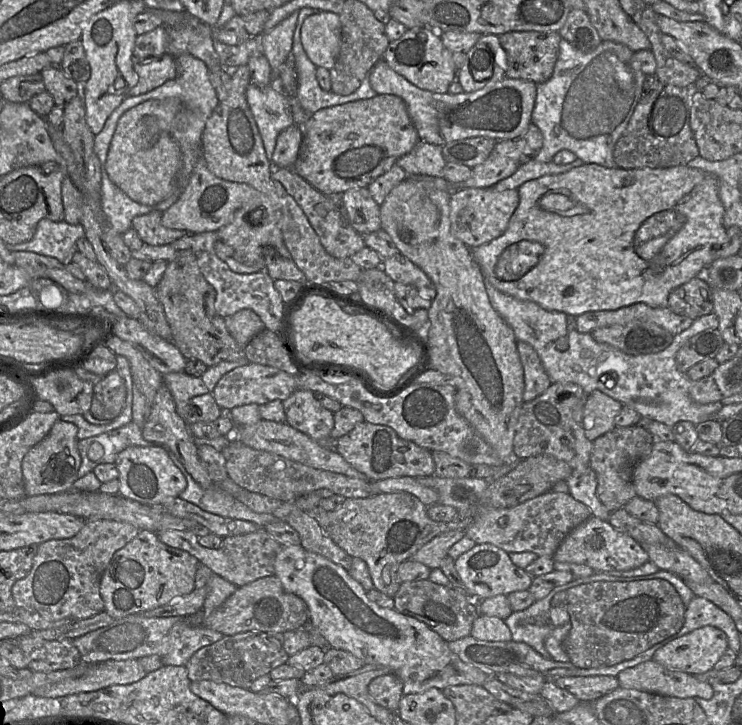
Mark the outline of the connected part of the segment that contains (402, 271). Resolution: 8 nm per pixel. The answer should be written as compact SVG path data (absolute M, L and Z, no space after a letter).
M401 253L383 259L381 267L395 283L416 287L420 295L430 301L436 297L436 288L430 278Z

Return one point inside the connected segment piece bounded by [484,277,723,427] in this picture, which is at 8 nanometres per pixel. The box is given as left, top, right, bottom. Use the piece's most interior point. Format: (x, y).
(651, 384)

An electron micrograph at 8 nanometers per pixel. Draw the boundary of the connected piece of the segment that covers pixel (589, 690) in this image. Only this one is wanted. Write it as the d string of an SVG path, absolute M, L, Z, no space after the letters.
M571 676L554 680L555 684L575 695L580 702L594 702L619 687L614 676Z

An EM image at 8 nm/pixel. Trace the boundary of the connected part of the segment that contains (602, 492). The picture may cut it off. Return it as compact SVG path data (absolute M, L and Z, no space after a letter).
M634 425L615 426L592 441L590 467L597 478L596 495L610 512L622 508L637 496L632 482L633 471L635 466L650 454L655 440L646 426Z

